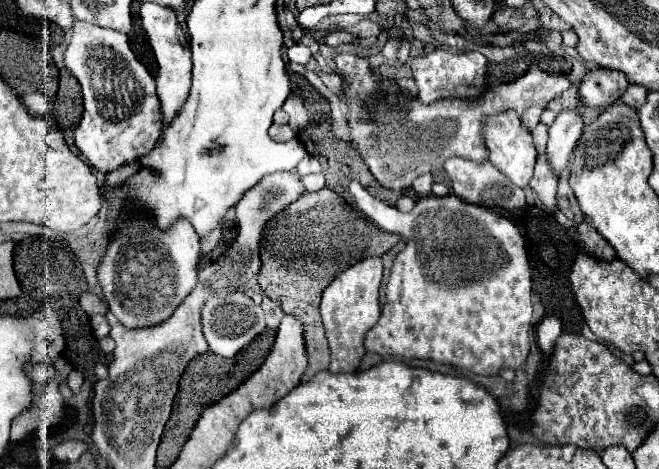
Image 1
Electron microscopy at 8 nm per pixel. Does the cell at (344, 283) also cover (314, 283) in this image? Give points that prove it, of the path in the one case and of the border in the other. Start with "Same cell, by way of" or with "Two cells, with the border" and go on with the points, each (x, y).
Two cells, with the border (330, 363), (330, 348), (320, 313), (323, 290), (336, 278), (336, 275), (344, 272), (353, 264), (369, 258)

